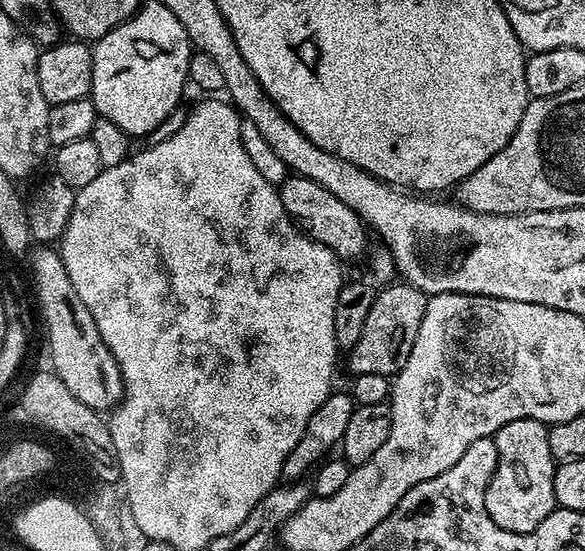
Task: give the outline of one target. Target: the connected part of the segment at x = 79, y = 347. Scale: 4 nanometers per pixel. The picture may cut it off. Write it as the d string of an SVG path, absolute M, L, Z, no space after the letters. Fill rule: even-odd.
M41 243L32 250L32 257L33 293L45 320L45 337L49 340L49 357L53 360L52 372L57 374L67 391L79 399L79 403L87 403L87 407L98 411L112 410L121 402L121 392L125 389L115 355L111 355L107 343L103 343L103 335L99 335L99 327L95 327L87 303L79 299L79 291L75 291L71 275L67 275L60 252Z

